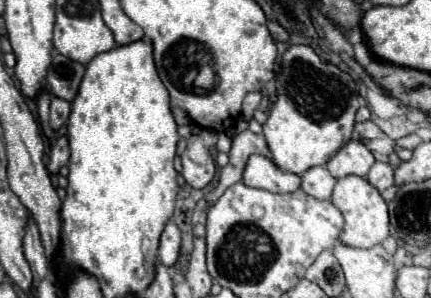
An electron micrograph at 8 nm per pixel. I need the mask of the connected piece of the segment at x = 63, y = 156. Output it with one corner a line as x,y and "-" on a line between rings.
59,137
51,149
51,161
49,161
49,171
51,173
57,173
59,167
67,165
69,161
69,143
67,143
67,137

